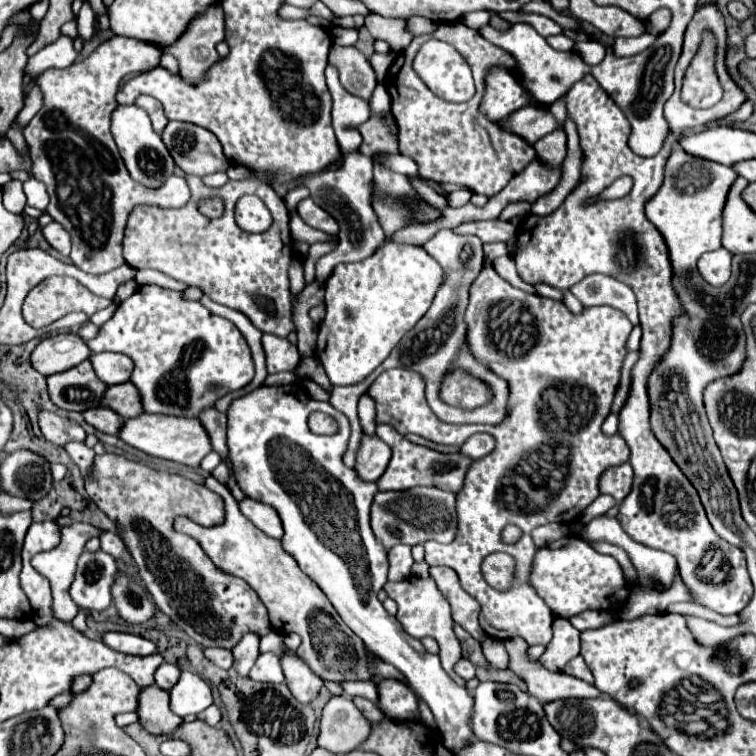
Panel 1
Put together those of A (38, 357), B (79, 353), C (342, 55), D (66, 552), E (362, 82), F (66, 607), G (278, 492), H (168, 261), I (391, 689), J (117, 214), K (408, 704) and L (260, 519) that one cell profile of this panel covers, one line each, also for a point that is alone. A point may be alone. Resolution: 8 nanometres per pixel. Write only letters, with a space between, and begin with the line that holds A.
A B
C E
D F
G
H
I K
J
L

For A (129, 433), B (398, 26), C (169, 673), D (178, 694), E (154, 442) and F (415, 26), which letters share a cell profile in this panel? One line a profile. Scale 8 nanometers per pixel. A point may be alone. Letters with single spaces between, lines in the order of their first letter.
A E
B
C
D
F

